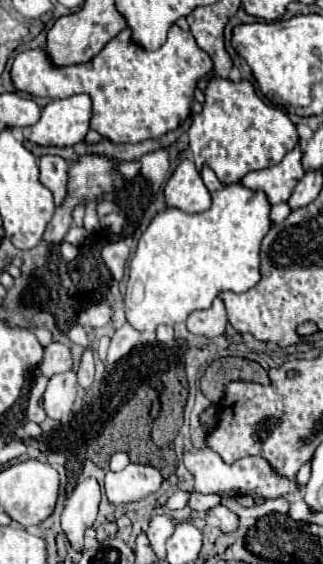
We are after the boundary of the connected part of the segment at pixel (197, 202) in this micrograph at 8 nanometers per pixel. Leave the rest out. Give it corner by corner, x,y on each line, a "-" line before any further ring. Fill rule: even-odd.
183,158
165,186
167,206
179,208
189,214
205,212
211,206
211,192
191,158

